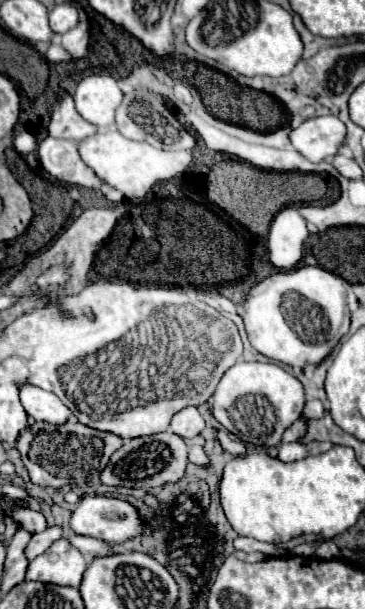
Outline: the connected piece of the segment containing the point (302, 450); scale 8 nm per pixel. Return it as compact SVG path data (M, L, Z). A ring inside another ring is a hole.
M282 443L278 451L278 459L282 461L298 461L308 457L308 447L302 443Z

